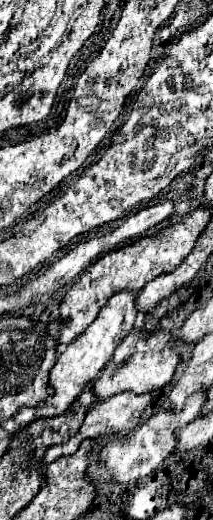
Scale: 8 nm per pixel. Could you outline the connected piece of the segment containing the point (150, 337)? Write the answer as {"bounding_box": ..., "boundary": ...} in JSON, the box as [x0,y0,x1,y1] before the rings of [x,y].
{"bounding_box":[92,317,180,401],"boundary":[[[168,317],[160,319],[158,331],[146,331],[144,327],[134,327],[130,335],[116,347],[112,359],[104,365],[102,375],[92,383],[92,391],[96,401],[108,399],[122,391],[134,391],[136,395],[150,393],[162,389],[174,375],[174,369],[180,361],[180,355],[172,351],[172,321]]]}

